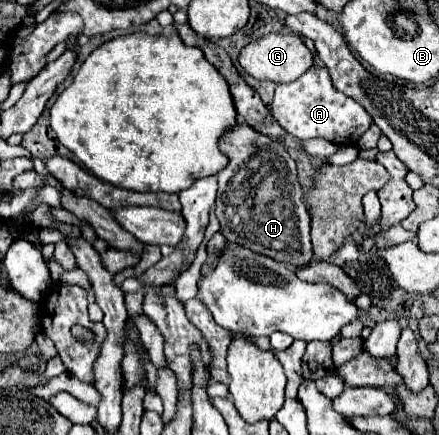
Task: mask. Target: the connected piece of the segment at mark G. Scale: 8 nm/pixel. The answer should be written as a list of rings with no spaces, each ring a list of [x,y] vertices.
[[[269,33],[263,37],[257,37],[239,53],[239,65],[255,79],[259,81],[275,81],[285,83],[301,77],[311,65],[313,65],[313,53],[305,47],[303,39],[293,33]]]

